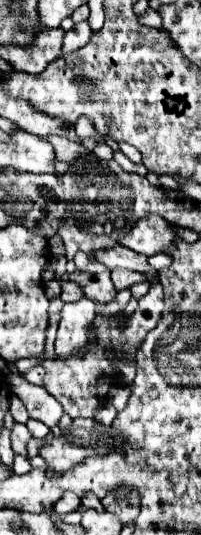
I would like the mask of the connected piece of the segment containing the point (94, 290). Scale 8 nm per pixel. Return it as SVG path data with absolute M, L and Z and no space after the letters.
M90 263L84 273L74 271L70 275L72 281L80 283L84 287L84 293L94 303L110 303L116 299L116 287L110 279L110 271L102 263Z

